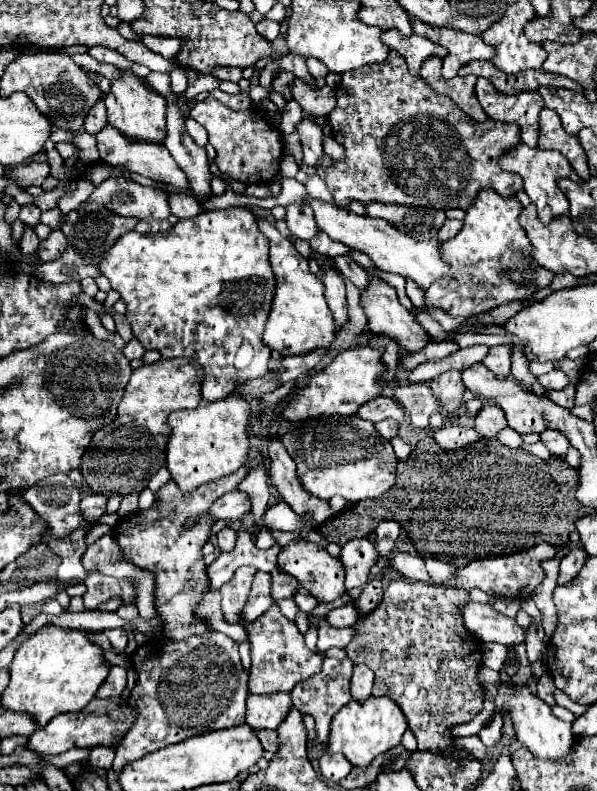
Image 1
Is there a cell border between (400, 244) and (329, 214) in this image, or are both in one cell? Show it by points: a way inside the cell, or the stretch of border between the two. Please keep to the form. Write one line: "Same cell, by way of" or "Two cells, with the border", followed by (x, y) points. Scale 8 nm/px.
Same cell, by way of (342, 232)

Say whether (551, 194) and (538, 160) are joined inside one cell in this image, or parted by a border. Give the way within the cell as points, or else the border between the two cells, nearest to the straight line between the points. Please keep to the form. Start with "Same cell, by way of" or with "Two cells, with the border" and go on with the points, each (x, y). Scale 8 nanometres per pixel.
Same cell, by way of (541, 180)

